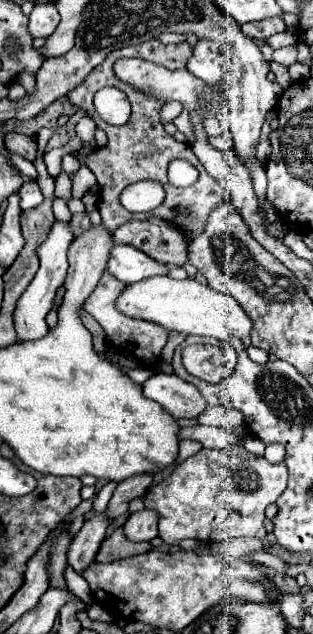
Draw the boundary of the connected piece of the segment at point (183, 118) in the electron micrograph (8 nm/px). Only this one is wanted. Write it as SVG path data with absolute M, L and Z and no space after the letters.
M183 108L183 112L173 120L173 124L177 126L179 132L183 132L183 134L187 136L187 140L191 138L191 122L189 122L189 112L185 112L185 108Z

